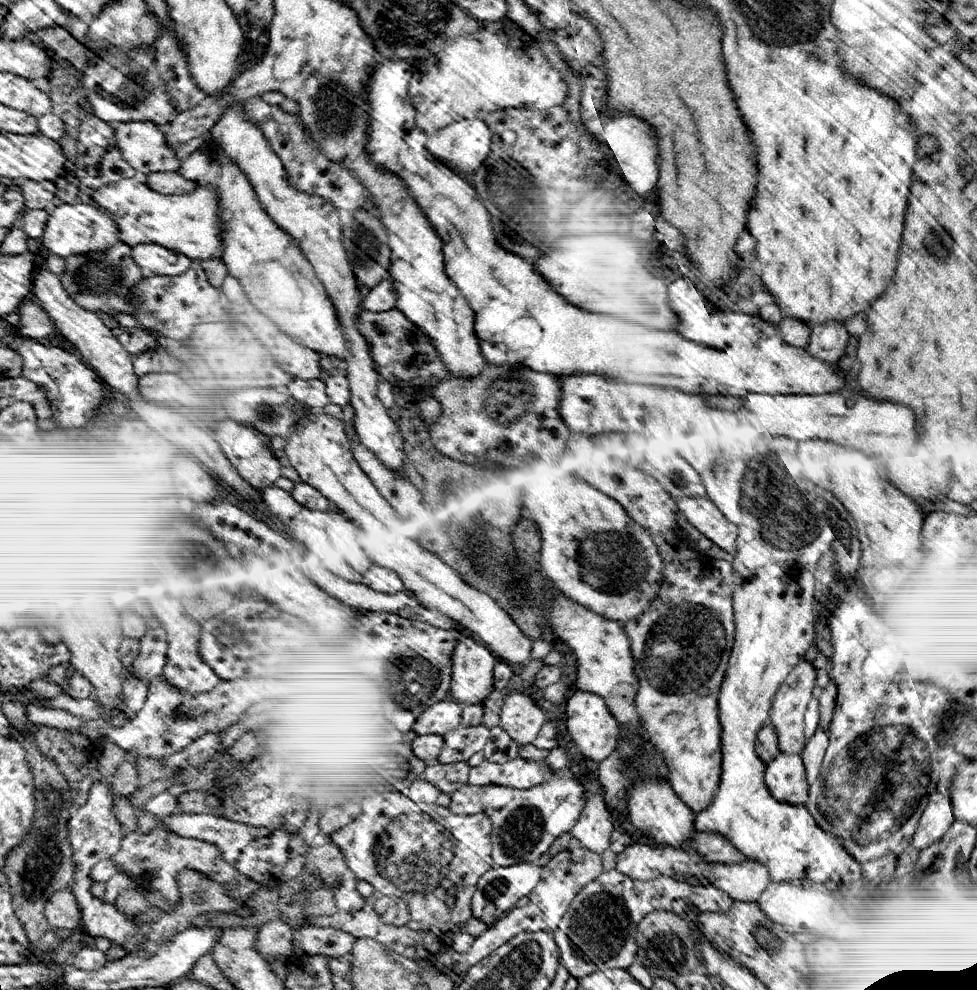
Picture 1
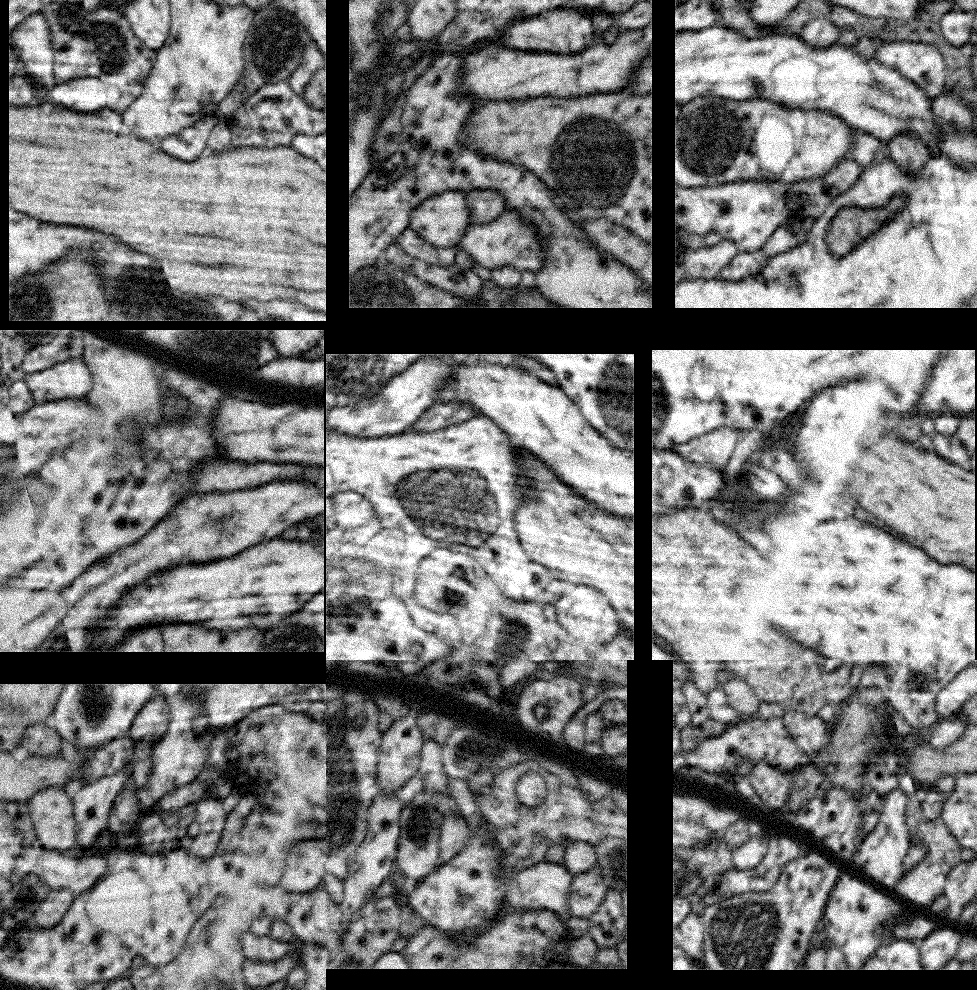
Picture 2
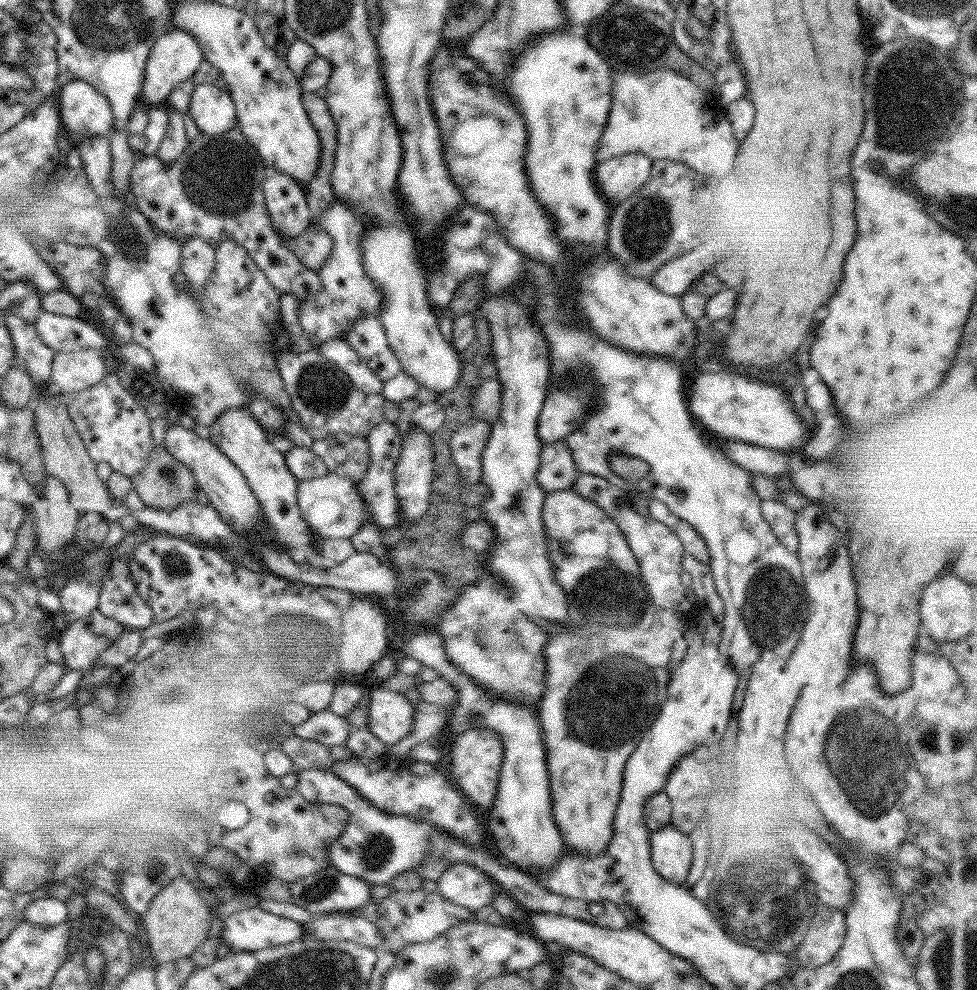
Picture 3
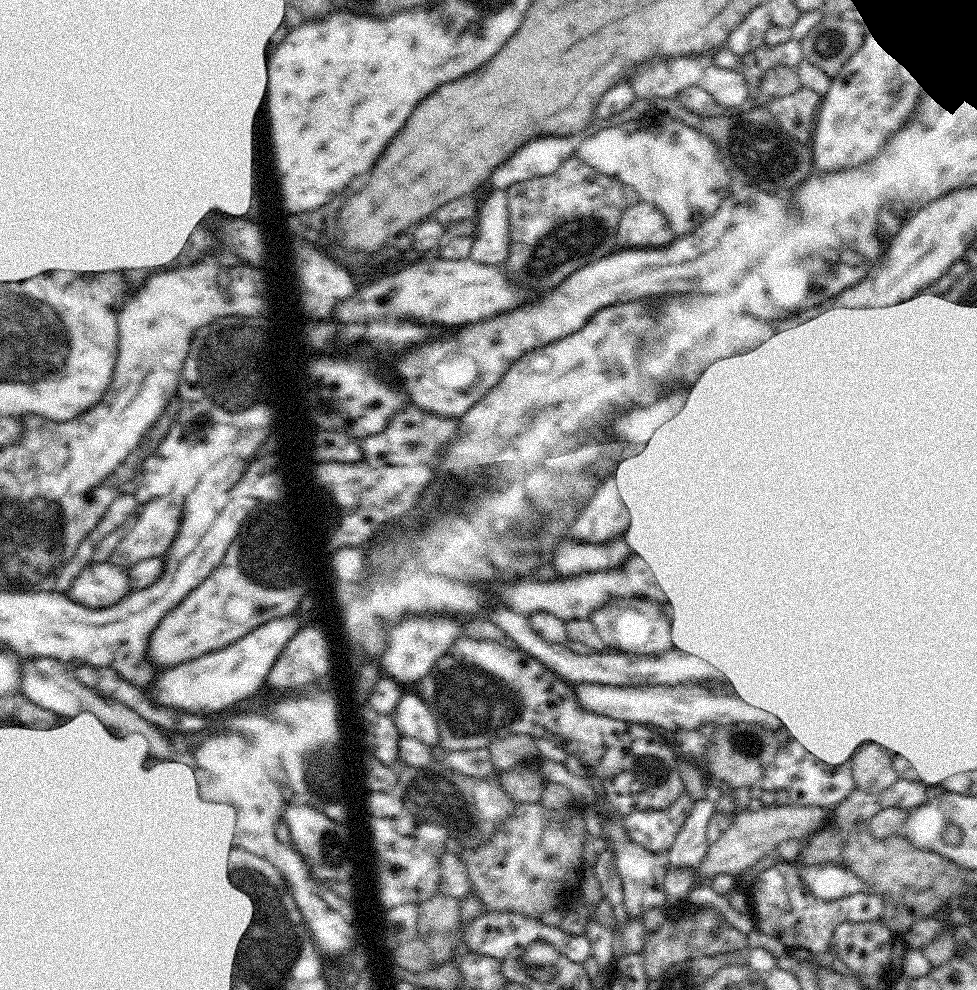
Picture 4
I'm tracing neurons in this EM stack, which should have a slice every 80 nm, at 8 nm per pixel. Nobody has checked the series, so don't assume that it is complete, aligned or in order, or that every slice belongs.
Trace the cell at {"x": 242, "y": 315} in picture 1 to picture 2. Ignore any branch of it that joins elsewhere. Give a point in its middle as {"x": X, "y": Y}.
{"x": 69, "y": 378}

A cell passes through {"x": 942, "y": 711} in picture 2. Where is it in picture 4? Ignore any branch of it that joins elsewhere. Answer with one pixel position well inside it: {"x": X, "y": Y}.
{"x": 828, "y": 882}

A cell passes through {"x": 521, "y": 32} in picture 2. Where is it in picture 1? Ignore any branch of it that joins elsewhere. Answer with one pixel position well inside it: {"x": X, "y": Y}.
{"x": 597, "y": 735}

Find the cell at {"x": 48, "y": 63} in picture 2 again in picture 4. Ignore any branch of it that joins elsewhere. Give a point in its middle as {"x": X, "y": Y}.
{"x": 490, "y": 249}

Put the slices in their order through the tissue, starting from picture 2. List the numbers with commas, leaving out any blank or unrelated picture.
2, 3, 4, 1

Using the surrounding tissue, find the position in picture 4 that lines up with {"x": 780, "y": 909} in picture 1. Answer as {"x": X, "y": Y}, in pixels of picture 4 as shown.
{"x": 1, "y": 685}

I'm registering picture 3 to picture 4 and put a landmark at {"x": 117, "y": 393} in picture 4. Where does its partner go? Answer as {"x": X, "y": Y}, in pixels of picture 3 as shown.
{"x": 779, "y": 709}

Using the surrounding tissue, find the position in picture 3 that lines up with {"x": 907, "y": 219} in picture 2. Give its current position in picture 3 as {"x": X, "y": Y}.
{"x": 594, "y": 414}

